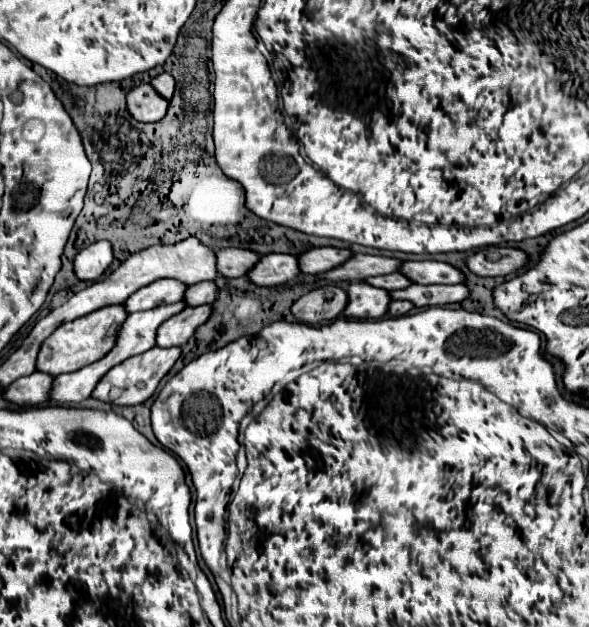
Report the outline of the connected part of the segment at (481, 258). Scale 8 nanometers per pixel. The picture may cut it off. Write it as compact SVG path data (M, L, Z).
M488 246L472 254L466 262L478 276L508 276L528 264L528 254L516 246Z

